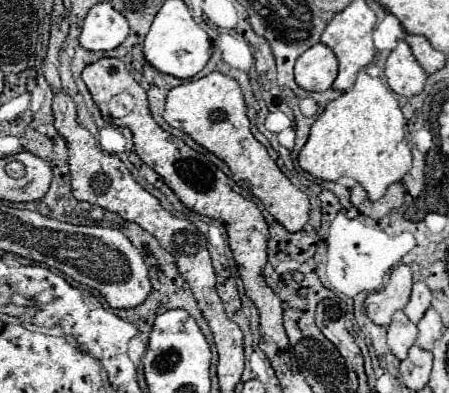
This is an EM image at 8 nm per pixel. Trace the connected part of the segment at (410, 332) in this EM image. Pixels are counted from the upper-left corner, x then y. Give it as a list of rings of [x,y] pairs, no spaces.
[[[398,310],[392,318],[392,324],[388,326],[388,346],[392,350],[392,354],[398,358],[398,360],[404,360],[410,346],[414,344],[416,340],[416,334],[418,334],[418,328],[416,324],[412,324],[406,314],[402,310]]]

